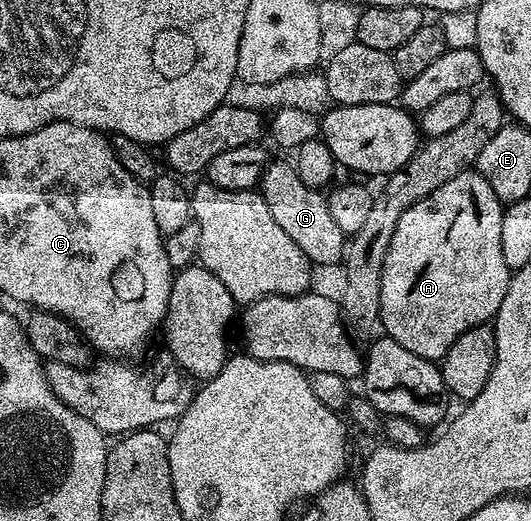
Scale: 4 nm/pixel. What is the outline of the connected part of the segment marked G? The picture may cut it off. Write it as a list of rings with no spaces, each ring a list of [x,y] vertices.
[[[271,160],[266,166],[260,182],[260,192],[264,203],[268,203],[268,211],[272,211],[272,219],[300,251],[315,266],[334,265],[343,260],[344,250],[348,244],[347,234],[336,227],[332,220],[332,211],[328,211],[328,197],[322,189],[314,189],[300,179],[297,168],[286,161]]]

